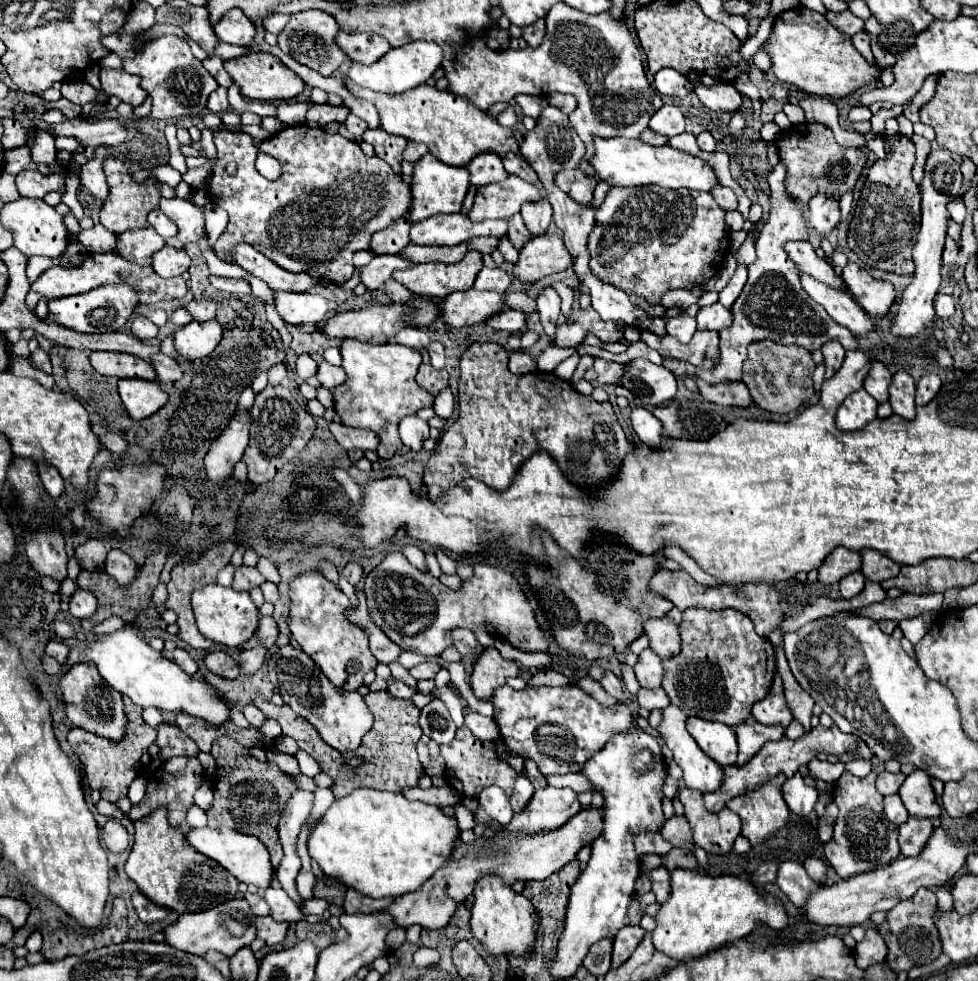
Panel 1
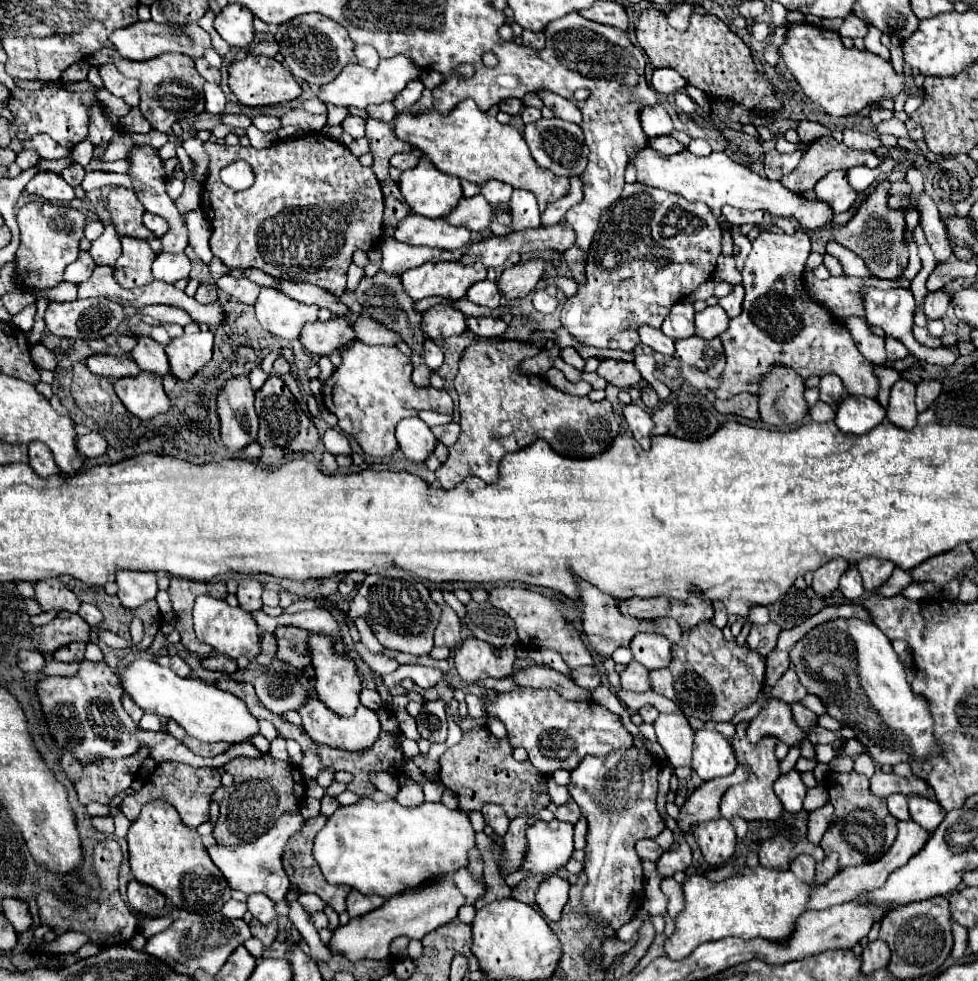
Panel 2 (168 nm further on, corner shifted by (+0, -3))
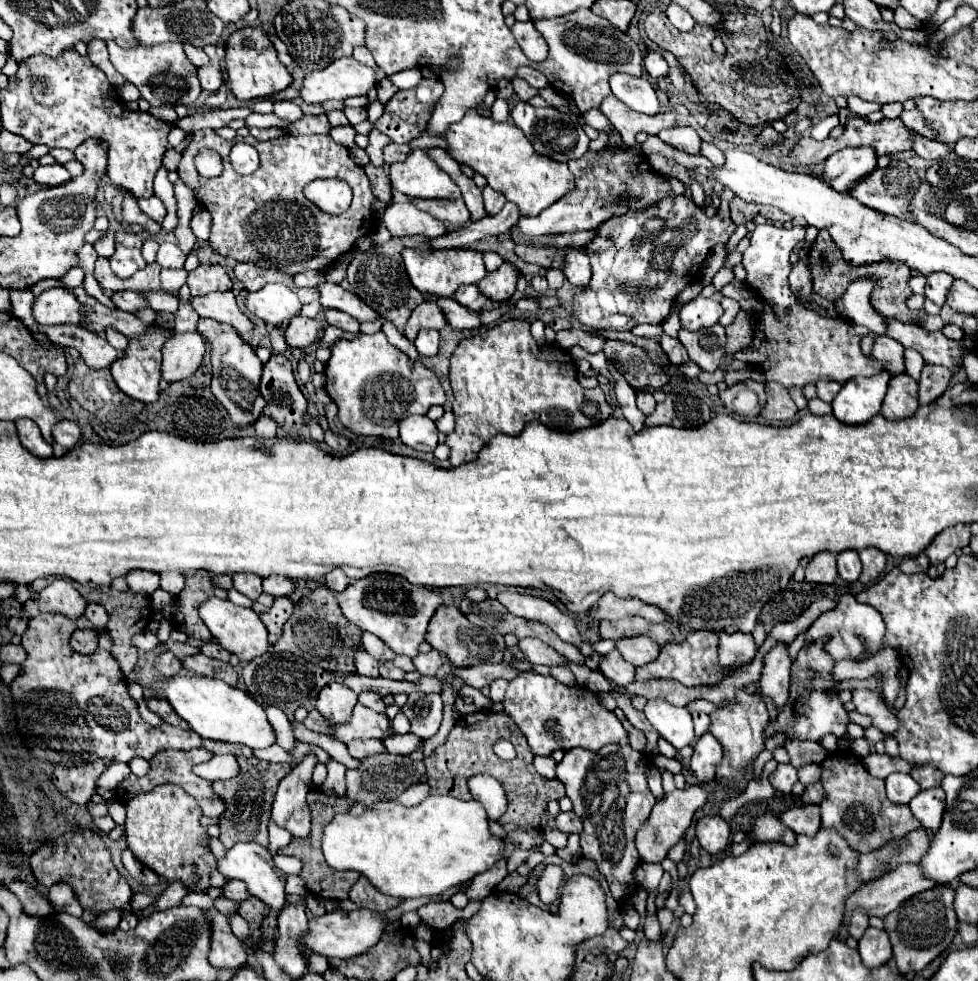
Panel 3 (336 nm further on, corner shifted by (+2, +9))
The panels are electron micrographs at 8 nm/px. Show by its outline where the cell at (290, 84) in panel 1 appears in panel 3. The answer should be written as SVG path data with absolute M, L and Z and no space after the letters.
M242 28L234 32L226 42L226 76L228 88L238 100L252 100L270 96L292 84L292 76L286 66L278 60L278 54L260 28Z

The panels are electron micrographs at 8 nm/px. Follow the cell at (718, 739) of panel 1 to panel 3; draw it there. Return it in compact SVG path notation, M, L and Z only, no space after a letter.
M710 732L702 734L694 742L694 754L690 762L692 772L698 776L698 780L712 782L716 778L716 768L720 766L720 760L722 760L720 742Z

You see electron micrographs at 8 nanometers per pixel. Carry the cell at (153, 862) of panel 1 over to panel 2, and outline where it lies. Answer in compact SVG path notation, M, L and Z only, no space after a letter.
M158 800L142 806L140 816L128 828L126 840L134 878L160 890L174 908L190 914L214 914L226 900L230 900L226 878L210 860L198 832L180 820L174 806Z

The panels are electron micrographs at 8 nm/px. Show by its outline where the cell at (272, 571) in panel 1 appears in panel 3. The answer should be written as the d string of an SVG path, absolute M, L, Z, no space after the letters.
M274 598L272 608L266 614L260 614L260 618L262 618L262 622L264 622L266 630L268 630L268 642L270 642L270 646L280 638L282 626L290 618L292 608L294 608L294 604L292 604L290 598Z

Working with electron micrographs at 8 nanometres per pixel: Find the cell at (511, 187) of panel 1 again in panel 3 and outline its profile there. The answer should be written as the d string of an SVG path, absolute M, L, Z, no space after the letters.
M410 198L412 204L416 204L420 210L444 220L444 222L450 222L450 224L456 224L456 226L464 226L470 222L470 214L468 214L468 208L464 206L464 200L458 198L458 200L418 200L418 198Z

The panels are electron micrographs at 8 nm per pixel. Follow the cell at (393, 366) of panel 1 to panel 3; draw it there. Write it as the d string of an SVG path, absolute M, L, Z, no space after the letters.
M380 330L376 334L356 334L354 338L342 338L332 346L332 358L326 362L326 392L338 406L338 420L362 436L380 436L380 438L398 438L398 422L408 414L426 414L430 406L444 404L446 394L442 390L440 380L432 370L428 370L422 362L412 362L402 350L394 348L386 334Z

